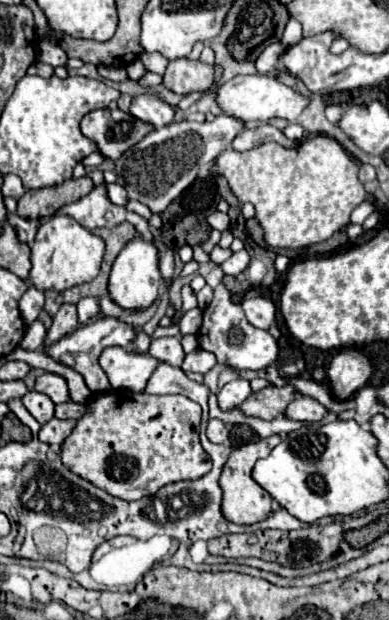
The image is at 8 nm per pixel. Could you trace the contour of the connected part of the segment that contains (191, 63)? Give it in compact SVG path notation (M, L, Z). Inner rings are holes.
M189 58L171 60L165 70L163 84L177 94L205 92L213 86L213 66Z

